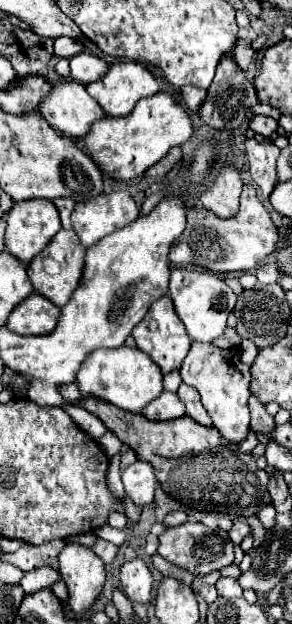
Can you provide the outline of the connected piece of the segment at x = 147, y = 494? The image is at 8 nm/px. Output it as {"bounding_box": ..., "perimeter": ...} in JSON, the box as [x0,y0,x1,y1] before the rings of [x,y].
{"bounding_box":[123,461,157,507],"perimeter":[[[135,461],[131,467],[127,467],[123,471],[125,493],[139,507],[147,507],[153,503],[155,483],[157,483],[157,479],[155,479],[153,467],[147,465],[145,461]]]}

